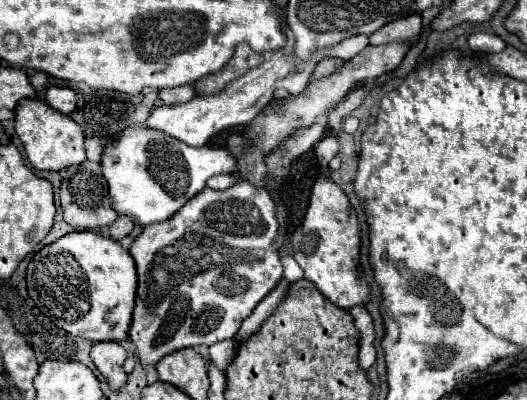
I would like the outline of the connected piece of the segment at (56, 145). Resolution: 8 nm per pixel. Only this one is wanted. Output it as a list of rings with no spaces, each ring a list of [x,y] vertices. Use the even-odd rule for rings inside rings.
[[[22,98],[16,106],[16,132],[24,144],[30,164],[38,170],[64,170],[86,160],[82,128],[62,112],[52,110],[40,98]]]

